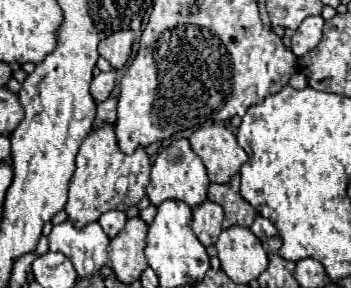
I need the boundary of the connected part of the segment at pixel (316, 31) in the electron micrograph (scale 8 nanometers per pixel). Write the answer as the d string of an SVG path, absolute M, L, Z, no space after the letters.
M309 16L301 22L301 26L295 30L291 38L291 52L295 56L303 56L311 52L319 40L321 40L321 30L323 30L323 18L321 16Z

